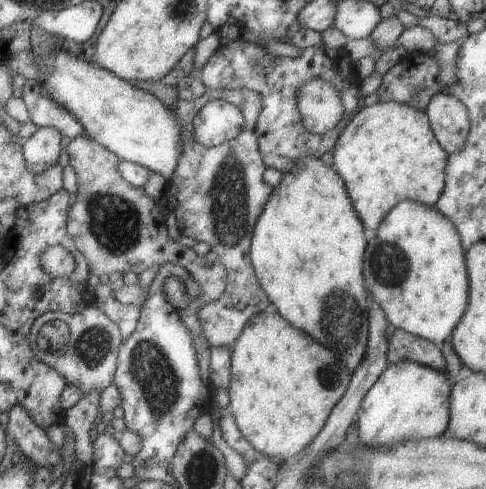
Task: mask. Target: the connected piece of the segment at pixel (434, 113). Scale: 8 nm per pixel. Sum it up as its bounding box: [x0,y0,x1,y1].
[426,92,470,155]

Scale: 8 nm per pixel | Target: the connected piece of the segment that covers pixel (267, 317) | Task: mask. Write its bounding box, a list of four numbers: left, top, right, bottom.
[228,308,353,465]

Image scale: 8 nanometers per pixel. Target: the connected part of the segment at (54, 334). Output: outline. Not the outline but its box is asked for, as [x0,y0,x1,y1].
[28,304,122,395]

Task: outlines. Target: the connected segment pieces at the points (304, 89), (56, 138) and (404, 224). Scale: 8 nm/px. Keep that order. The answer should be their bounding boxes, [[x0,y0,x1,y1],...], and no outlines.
[[297,78,344,135],[22,127,62,174],[363,200,470,346]]

